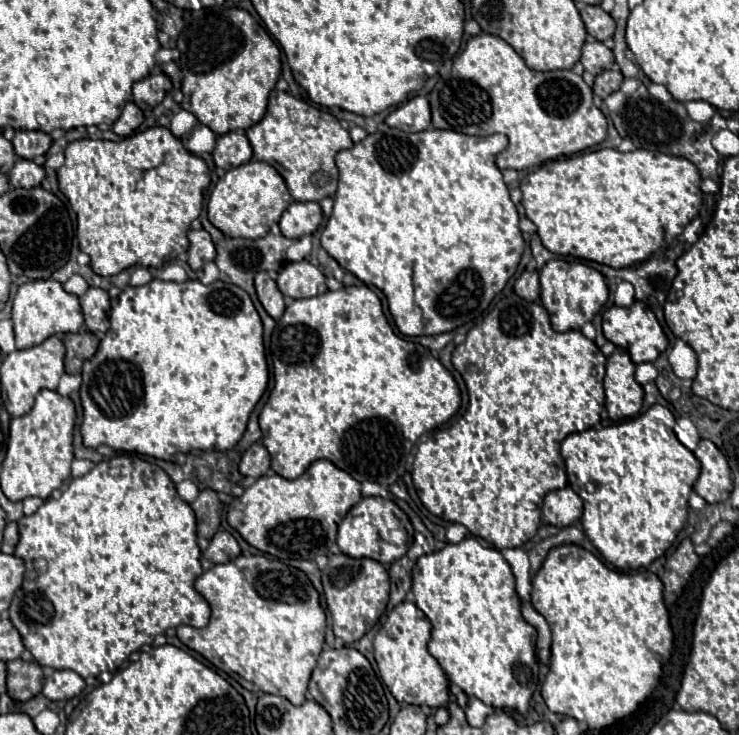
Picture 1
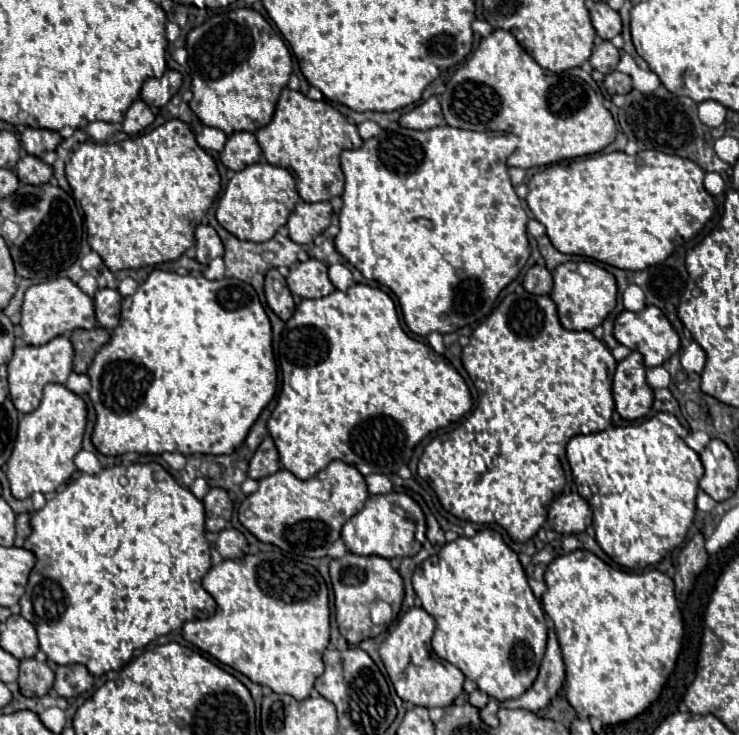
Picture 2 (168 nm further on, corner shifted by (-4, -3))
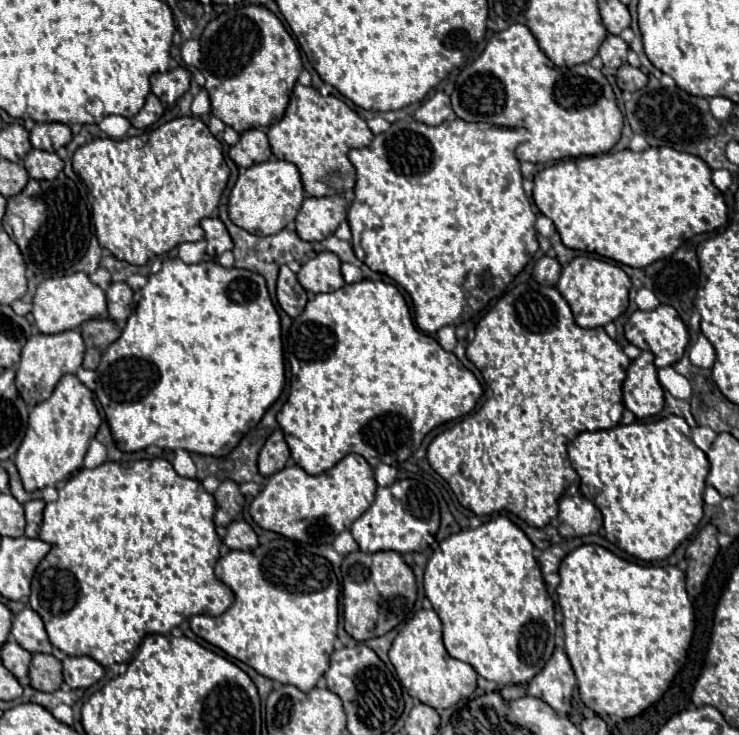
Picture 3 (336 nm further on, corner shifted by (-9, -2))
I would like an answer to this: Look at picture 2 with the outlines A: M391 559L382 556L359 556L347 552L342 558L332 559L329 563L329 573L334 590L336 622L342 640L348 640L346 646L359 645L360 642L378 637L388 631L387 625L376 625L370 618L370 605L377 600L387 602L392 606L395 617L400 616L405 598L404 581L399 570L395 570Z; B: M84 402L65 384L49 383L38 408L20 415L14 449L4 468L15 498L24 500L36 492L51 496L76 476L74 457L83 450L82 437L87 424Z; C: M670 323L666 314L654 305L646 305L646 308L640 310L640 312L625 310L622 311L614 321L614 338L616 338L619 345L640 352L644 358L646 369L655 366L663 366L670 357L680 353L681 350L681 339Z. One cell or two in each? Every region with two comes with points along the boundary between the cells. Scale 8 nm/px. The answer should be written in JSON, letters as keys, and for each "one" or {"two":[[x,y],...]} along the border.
{"A":"one","B":"one","C":"one"}

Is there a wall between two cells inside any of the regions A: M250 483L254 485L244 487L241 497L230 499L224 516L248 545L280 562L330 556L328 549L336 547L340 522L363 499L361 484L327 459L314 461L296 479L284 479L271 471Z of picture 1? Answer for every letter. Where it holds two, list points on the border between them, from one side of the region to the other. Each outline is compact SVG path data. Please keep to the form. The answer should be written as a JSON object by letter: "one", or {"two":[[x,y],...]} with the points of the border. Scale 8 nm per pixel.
{"A":"one"}

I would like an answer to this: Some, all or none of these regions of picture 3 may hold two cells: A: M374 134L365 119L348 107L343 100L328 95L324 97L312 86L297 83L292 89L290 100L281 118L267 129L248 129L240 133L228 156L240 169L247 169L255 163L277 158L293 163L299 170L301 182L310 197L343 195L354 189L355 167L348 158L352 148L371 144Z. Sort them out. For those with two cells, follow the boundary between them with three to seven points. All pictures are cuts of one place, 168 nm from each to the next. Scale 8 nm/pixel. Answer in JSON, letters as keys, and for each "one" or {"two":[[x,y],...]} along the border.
{"A":{"two":[[265,129],[264,131],[273,156]]}}

